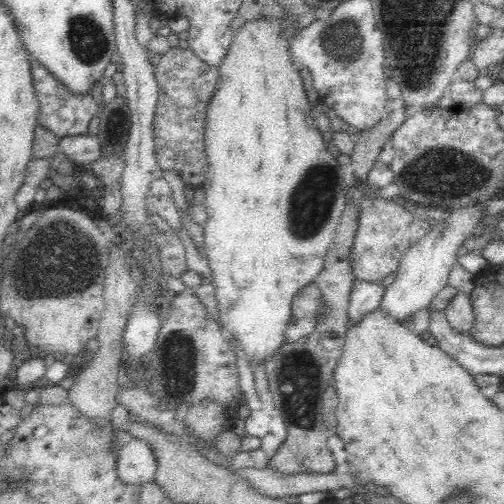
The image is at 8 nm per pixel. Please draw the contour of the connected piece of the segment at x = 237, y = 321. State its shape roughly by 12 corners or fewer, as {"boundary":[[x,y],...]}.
{"boundary":[[274,18],[206,108],[204,251],[251,367],[347,184]]}

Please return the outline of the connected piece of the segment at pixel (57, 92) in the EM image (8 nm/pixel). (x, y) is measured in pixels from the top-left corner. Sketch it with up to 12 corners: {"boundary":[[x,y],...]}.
{"boundary":[[36,59],[37,122],[56,136],[87,132],[100,111]]}

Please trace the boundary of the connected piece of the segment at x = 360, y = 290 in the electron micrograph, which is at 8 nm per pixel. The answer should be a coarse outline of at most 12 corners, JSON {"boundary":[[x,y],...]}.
{"boundary":[[356,281],[347,309],[359,324],[382,304],[381,282]]}

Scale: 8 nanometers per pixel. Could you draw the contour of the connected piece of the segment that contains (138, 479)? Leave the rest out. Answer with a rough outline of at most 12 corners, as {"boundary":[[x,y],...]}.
{"boundary":[[145,440],[119,447],[116,470],[124,484],[153,480],[156,457]]}

